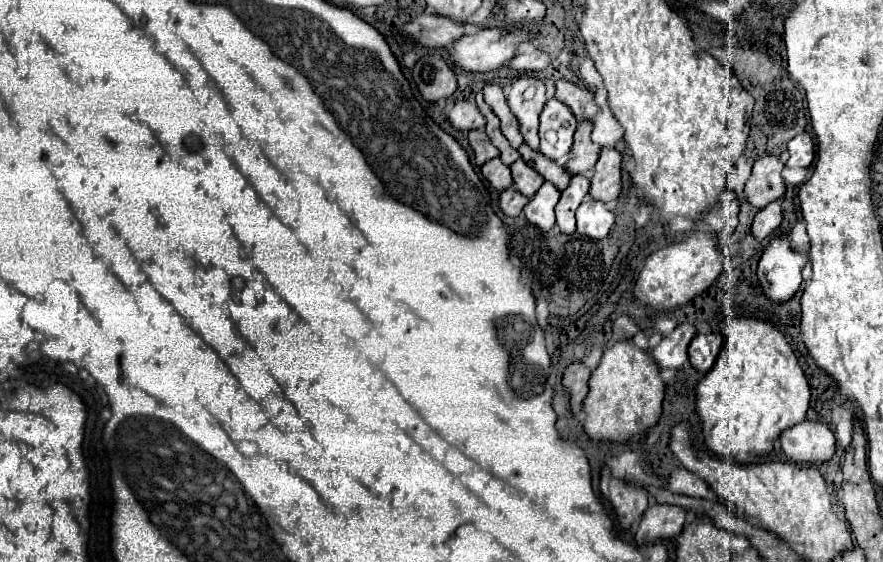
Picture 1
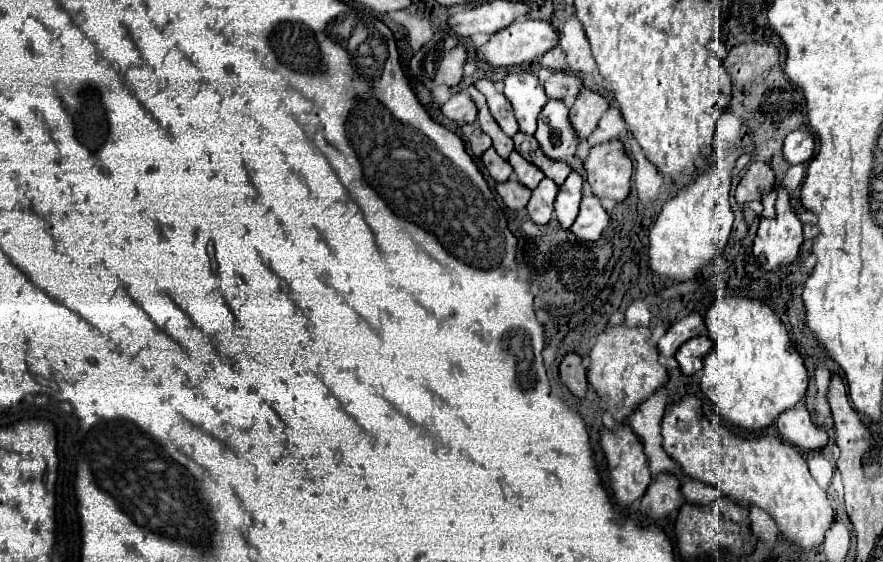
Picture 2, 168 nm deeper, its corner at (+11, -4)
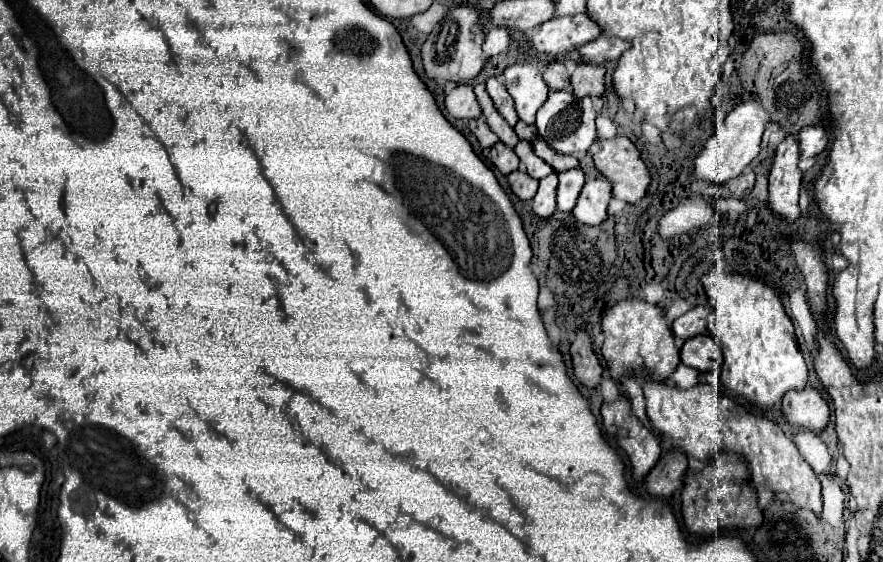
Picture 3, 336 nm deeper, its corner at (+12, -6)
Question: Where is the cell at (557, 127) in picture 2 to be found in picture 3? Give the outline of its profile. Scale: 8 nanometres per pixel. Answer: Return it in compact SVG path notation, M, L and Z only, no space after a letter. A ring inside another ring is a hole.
M555 91L549 93L549 99L541 105L539 113L537 113L537 135L547 141L547 145L557 151L557 153L565 153L565 155L575 155L579 151L587 151L593 143L595 143L595 109L591 99L579 99L575 101L575 97L571 95L571 91Z

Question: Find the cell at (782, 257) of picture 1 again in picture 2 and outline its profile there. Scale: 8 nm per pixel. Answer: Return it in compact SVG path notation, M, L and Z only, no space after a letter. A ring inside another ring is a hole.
M774 185L768 195L762 199L764 211L760 215L760 227L758 235L754 239L754 259L764 267L764 269L778 269L782 265L792 263L798 257L798 249L802 245L802 223L796 217L796 211L790 203L790 195L784 187Z

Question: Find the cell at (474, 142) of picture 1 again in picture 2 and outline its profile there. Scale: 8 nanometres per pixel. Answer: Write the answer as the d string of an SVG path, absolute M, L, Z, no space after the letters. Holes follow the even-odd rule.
M462 125L462 133L470 141L470 147L472 147L474 155L482 155L492 145L488 135L484 135L478 125Z

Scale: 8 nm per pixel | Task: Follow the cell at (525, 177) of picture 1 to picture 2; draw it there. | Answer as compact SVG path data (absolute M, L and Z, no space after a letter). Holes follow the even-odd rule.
M512 151L512 155L508 157L508 161L510 161L510 165L514 167L516 179L518 179L522 185L526 185L528 189L534 189L534 187L544 179L544 173L542 173L536 165L528 163L526 159L522 159L522 155L520 155L518 151Z

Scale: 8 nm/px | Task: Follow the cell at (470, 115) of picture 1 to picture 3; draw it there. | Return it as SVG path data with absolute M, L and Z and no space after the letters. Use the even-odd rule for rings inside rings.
M457 85L445 97L445 107L447 107L449 115L453 115L455 119L469 121L469 119L481 117L481 107L477 103L477 97L475 97L471 85Z

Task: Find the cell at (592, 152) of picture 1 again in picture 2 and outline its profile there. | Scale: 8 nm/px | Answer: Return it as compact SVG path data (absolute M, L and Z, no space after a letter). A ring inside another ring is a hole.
M588 87L580 89L580 95L576 97L570 109L570 121L580 139L586 139L594 131L606 109L608 109L608 101L596 89L588 89Z

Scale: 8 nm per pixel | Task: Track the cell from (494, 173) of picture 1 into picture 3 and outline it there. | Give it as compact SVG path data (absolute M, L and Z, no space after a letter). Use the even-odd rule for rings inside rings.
M495 143L491 149L483 149L483 157L491 161L503 175L513 173L519 165L519 159L515 157L513 149L507 149L503 143Z

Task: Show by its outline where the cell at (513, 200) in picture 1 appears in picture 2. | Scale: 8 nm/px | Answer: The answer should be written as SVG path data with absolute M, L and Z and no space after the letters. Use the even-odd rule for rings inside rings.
M508 179L508 181L504 181L504 183L498 183L498 185L496 185L496 191L498 191L498 195L502 197L502 201L504 201L510 209L514 209L514 211L524 209L526 203L530 201L530 193L532 193L528 187L524 187L524 185L518 183L516 179Z

